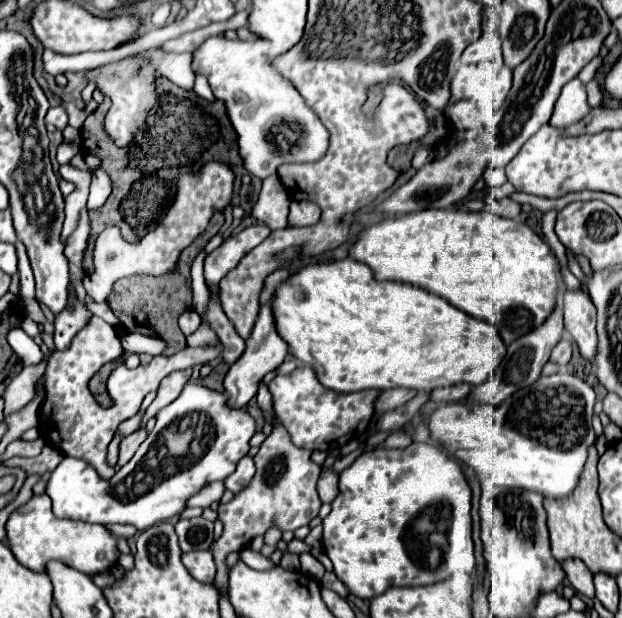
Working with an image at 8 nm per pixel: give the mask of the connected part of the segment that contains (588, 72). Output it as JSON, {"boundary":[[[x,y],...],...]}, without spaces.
{"boundary":[[[594,57],[584,69],[582,69],[582,73],[578,73],[578,79],[582,81],[582,83],[588,83],[588,81],[592,81],[594,79],[594,73],[596,73],[596,69],[600,67],[600,63],[602,63],[602,59],[600,57]]]}

